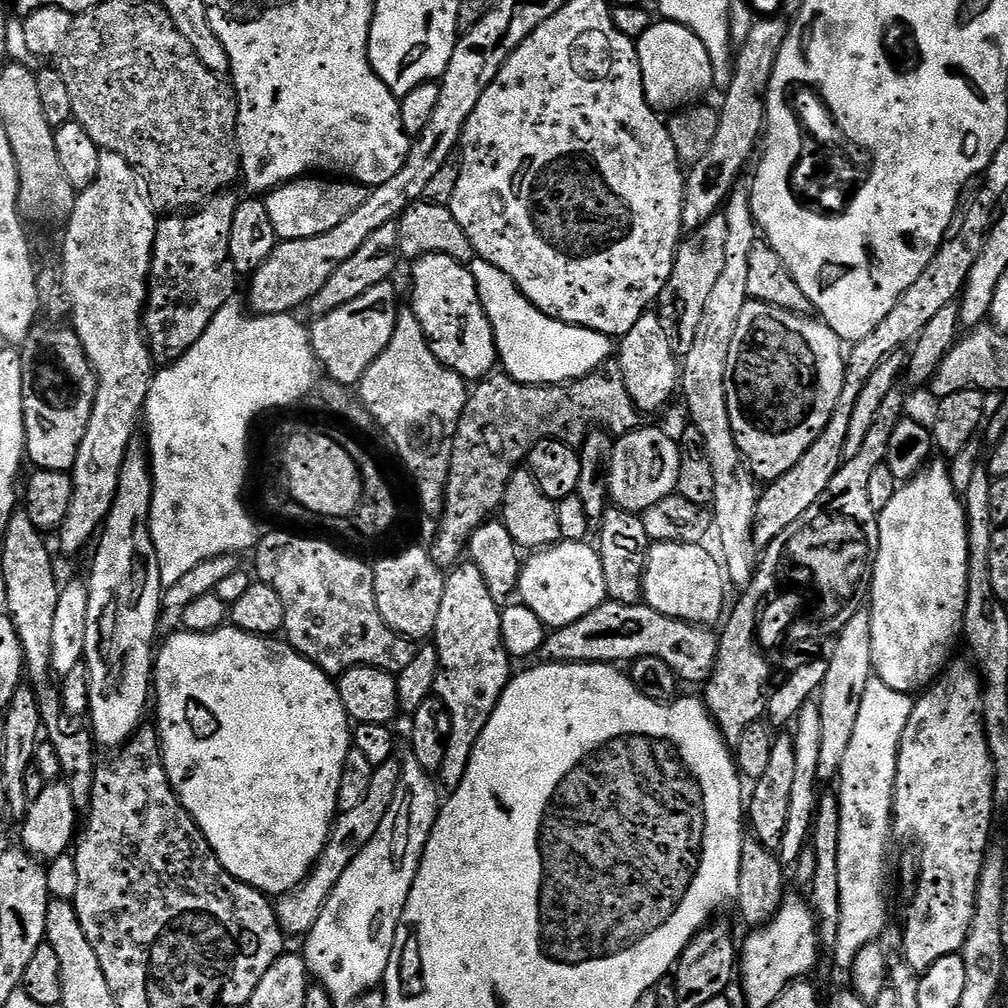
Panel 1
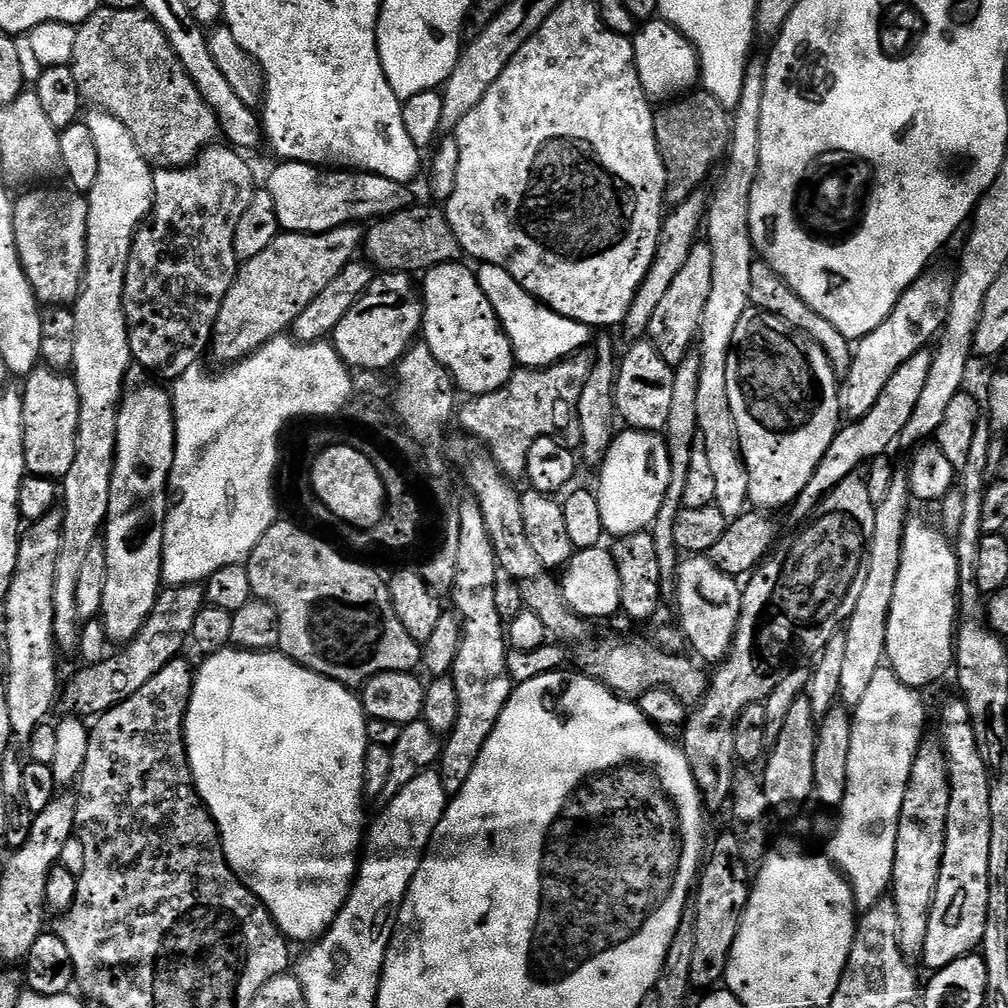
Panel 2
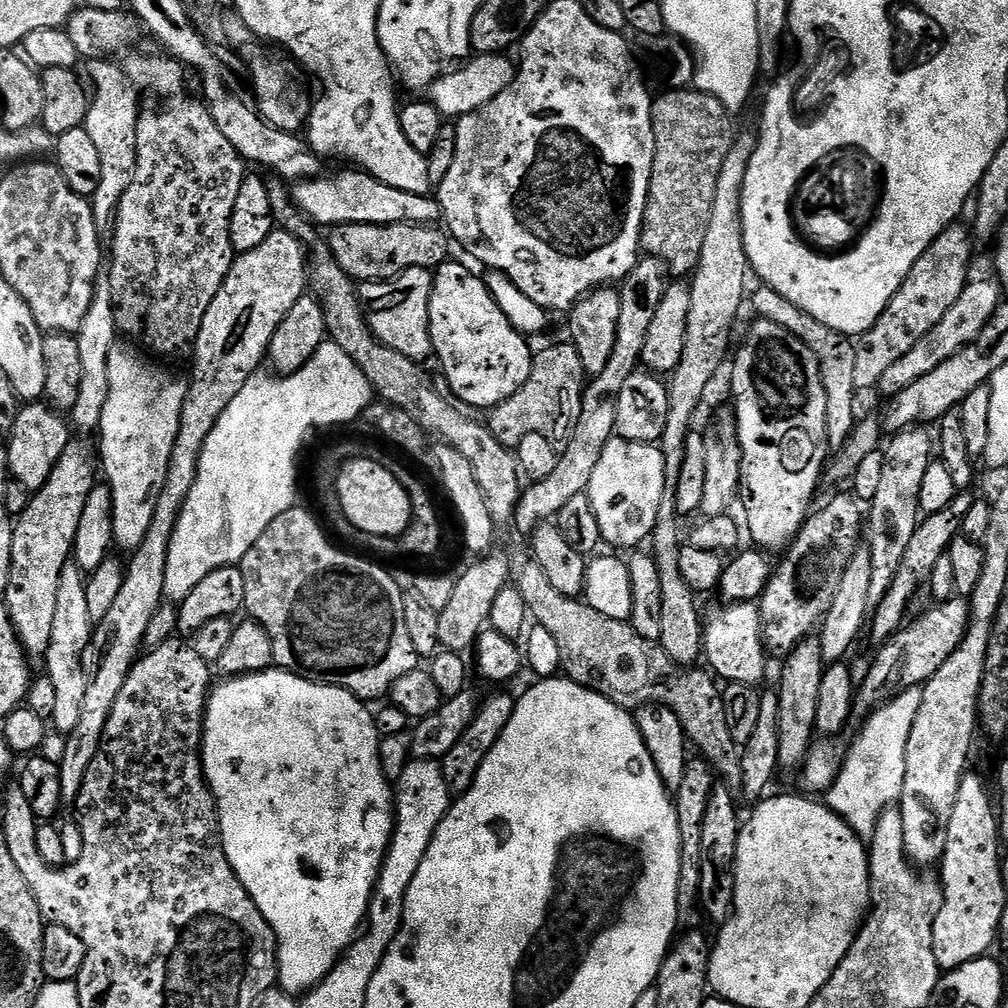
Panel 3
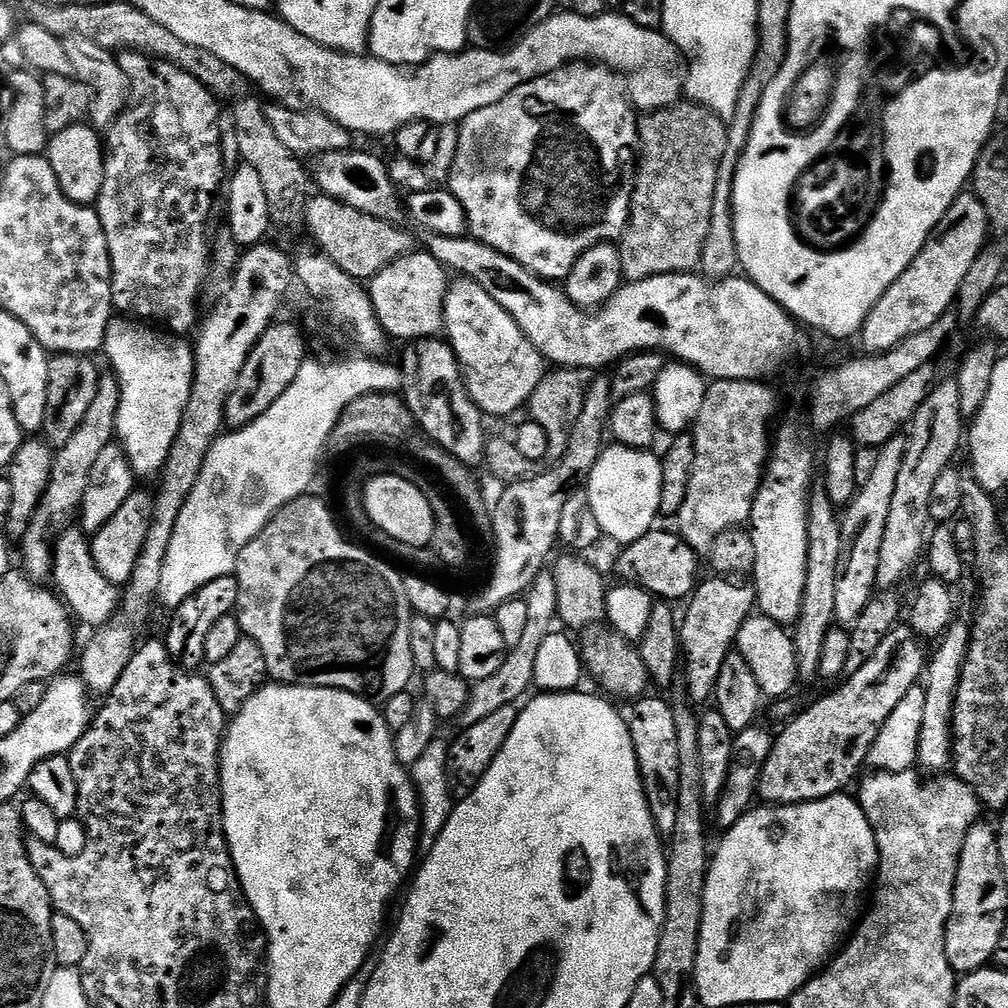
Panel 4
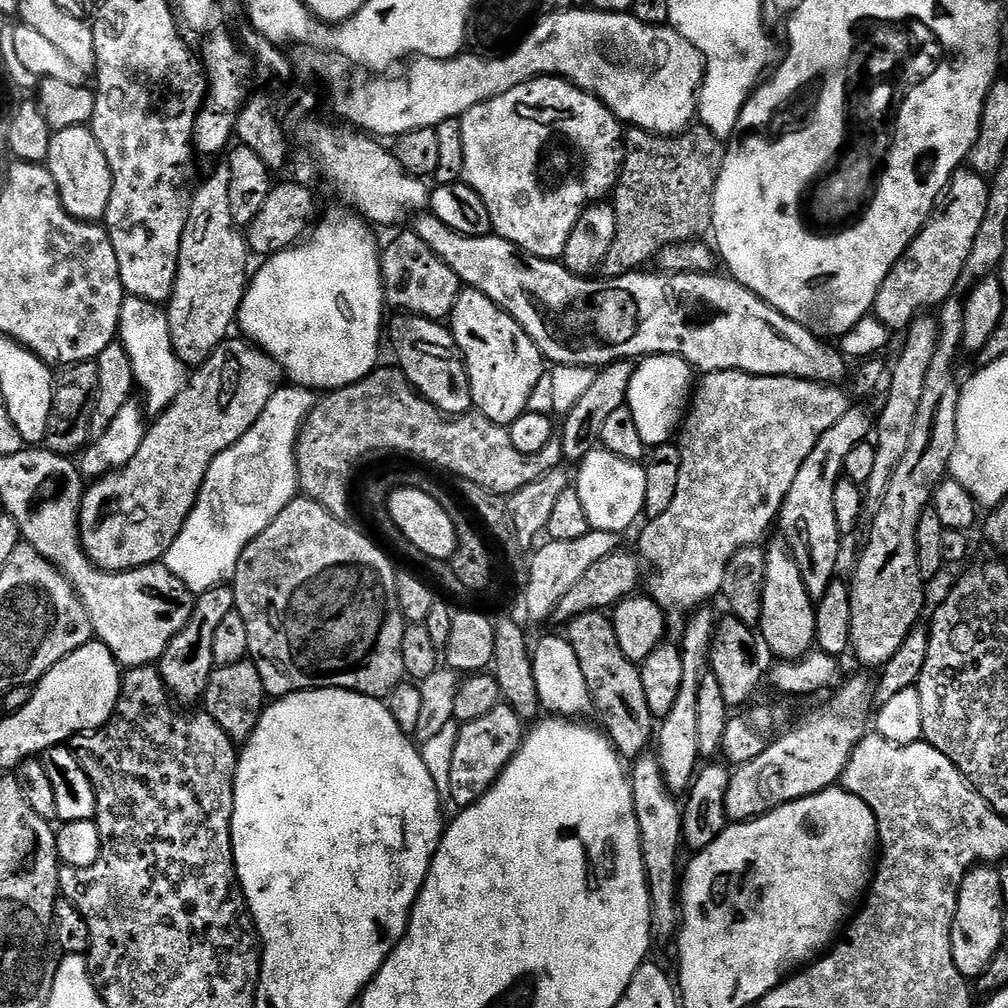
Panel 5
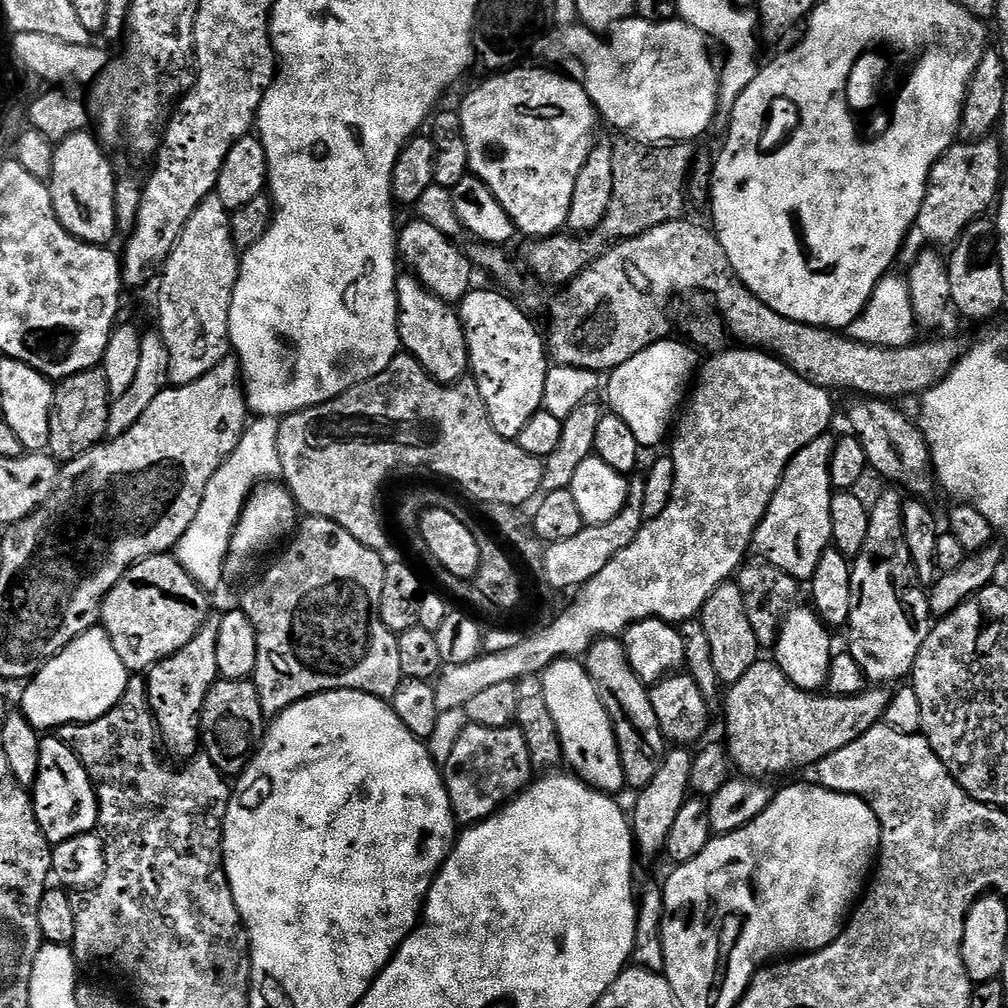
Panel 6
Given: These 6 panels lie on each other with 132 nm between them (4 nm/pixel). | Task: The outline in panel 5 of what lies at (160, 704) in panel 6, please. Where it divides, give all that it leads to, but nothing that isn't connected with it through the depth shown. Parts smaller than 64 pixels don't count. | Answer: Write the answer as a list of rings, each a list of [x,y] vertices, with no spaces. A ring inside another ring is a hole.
[[[221,586],[219,588],[211,588],[205,592],[199,593],[195,597],[192,605],[192,616],[186,622],[186,626],[174,639],[170,642],[170,646],[164,651],[164,655],[158,661],[160,676],[164,680],[165,686],[168,687],[171,699],[177,705],[188,706],[184,704],[201,703],[206,686],[210,682],[210,674],[216,667],[214,662],[214,629],[222,623],[222,618],[226,618],[226,614],[230,614],[236,606],[236,599],[232,593],[231,587]]]

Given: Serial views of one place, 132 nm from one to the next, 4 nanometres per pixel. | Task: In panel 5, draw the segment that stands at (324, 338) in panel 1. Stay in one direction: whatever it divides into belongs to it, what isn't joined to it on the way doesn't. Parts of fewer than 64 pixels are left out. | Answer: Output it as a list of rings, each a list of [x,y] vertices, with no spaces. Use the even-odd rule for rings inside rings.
[[[404,230],[383,249],[380,257],[380,273],[384,279],[384,299],[404,314],[425,316],[427,320],[447,321],[452,315],[452,307],[460,297],[462,285],[458,274],[418,238],[415,230]]]

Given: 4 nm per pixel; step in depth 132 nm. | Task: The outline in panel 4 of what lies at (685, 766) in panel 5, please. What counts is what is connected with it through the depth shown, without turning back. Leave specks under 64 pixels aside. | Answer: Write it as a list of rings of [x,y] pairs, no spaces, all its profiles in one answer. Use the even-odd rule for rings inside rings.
[[[719,574],[711,577],[713,580],[701,579],[686,601],[684,616],[679,621],[680,650],[682,653],[682,679],[688,688],[688,699],[693,705],[701,706],[713,699],[718,682],[718,673],[722,671],[722,662],[726,662],[728,656],[733,655],[734,641],[738,636],[738,630],[742,628],[748,617],[753,615],[756,608],[756,590],[751,583],[740,584],[739,579],[725,578]]]

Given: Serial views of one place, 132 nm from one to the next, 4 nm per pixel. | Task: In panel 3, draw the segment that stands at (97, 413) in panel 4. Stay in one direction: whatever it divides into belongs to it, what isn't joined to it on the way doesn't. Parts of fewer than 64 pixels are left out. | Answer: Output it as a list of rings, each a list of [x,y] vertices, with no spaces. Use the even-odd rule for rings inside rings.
[[[69,439],[66,450],[62,450],[62,458],[58,458],[54,470],[50,470],[50,478],[46,478],[46,486],[39,488],[29,499],[26,510],[22,510],[22,514],[15,517],[12,530],[10,582],[2,593],[2,600],[4,600],[2,604],[12,620],[17,640],[29,657],[47,657],[50,646],[50,626],[54,626],[54,610],[58,603],[58,578],[62,578],[62,570],[73,559],[72,547],[74,538],[78,534],[78,522],[82,518],[86,498],[90,498],[90,490],[95,488],[97,483],[98,468],[94,463],[93,445],[91,448],[84,440]]]

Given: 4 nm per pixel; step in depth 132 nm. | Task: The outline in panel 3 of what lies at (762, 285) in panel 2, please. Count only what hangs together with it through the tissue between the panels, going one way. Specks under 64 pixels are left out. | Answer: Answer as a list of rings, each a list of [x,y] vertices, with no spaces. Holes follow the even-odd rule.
[[[760,286],[760,289],[753,296],[751,293],[750,308],[751,304],[753,310],[756,311],[755,315],[759,319],[774,322],[776,325],[790,330],[790,334],[794,334],[794,338],[798,338],[806,346],[810,346],[814,358],[818,358],[818,366],[822,374],[822,386],[826,389],[826,438],[828,439],[828,447],[832,450],[842,447],[846,442],[846,438],[850,438],[850,434],[856,429],[858,423],[858,415],[856,416],[858,390],[854,386],[856,340],[841,332],[835,332],[833,328],[827,328],[825,324],[818,322],[818,318],[806,314],[806,310],[794,306],[794,302],[790,302],[790,298],[782,298],[782,294],[778,294],[773,288]]]

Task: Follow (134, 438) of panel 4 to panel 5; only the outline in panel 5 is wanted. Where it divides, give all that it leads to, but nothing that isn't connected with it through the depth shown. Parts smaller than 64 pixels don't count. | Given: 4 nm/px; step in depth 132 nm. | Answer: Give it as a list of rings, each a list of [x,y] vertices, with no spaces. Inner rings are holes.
[[[125,295],[118,340],[130,358],[139,391],[144,391],[143,403],[146,405],[147,415],[152,418],[159,416],[186,387],[186,366],[176,356],[174,342],[170,338],[167,311],[159,304],[151,304],[142,298]]]

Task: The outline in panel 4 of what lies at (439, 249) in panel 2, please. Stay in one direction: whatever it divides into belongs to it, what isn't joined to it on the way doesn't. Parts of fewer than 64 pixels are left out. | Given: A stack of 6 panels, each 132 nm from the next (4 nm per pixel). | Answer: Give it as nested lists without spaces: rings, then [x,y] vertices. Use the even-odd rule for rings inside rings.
[[[323,194],[313,195],[309,199],[302,224],[303,227],[308,227],[313,240],[311,243],[319,251],[342,266],[346,274],[361,282],[371,281],[372,277],[386,270],[386,266],[390,266],[399,256],[405,256],[414,248],[412,236],[404,226],[362,214],[362,210],[354,210],[354,206],[346,206]]]

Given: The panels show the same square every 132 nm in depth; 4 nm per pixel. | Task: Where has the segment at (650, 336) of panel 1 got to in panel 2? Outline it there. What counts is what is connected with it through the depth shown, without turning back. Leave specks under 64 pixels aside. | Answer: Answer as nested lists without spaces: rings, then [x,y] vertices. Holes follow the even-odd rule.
[[[640,338],[628,353],[623,353],[616,374],[616,410],[621,421],[637,432],[663,433],[670,418],[674,394],[674,368],[658,354],[651,340]]]

